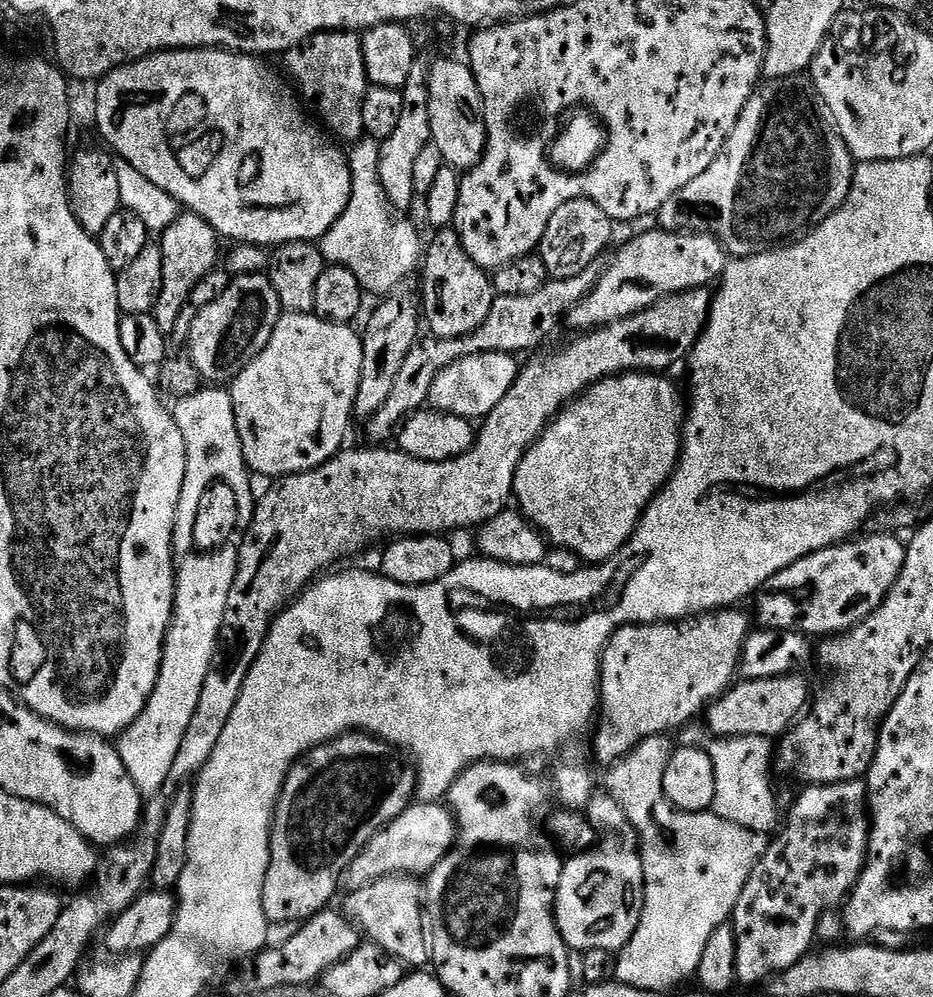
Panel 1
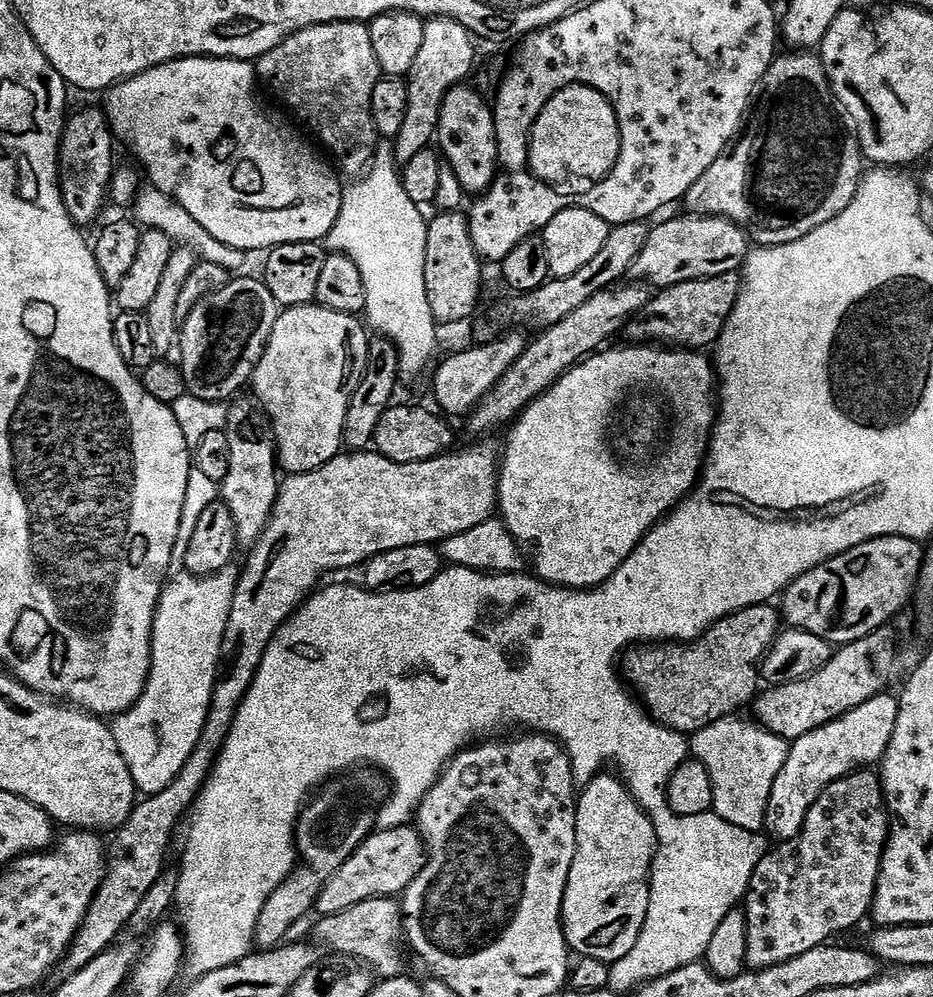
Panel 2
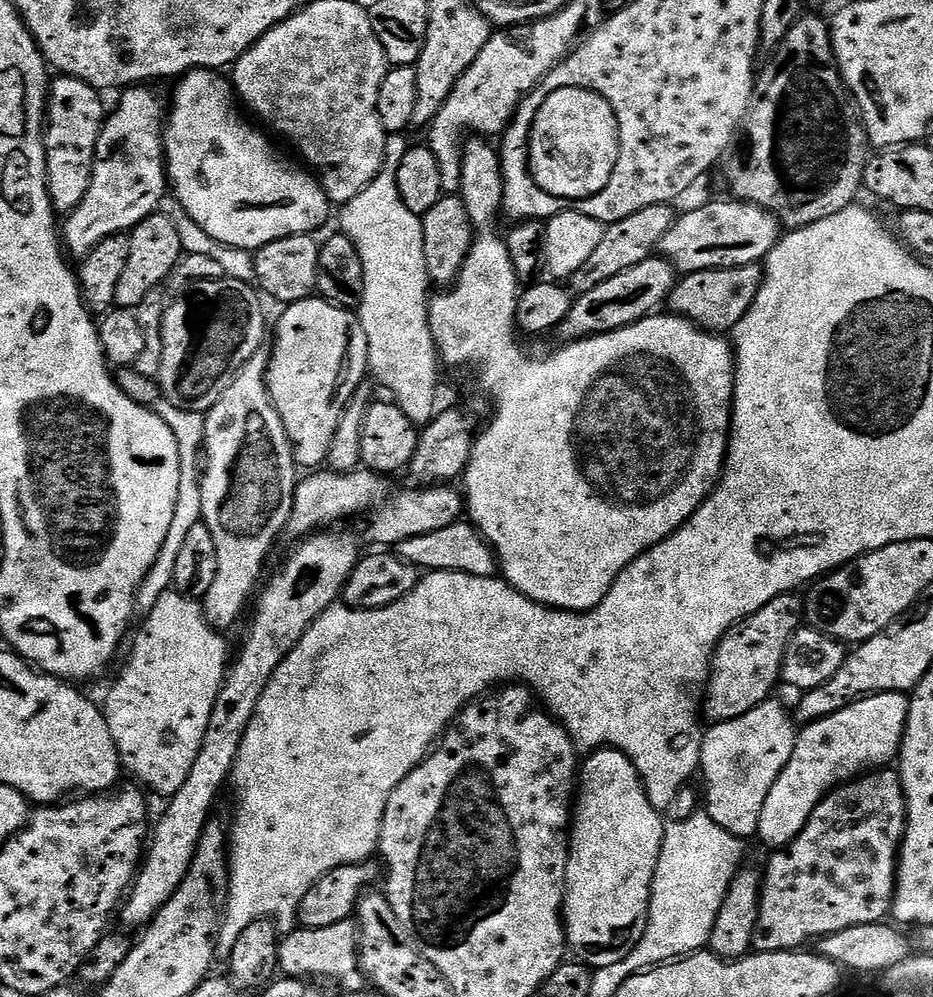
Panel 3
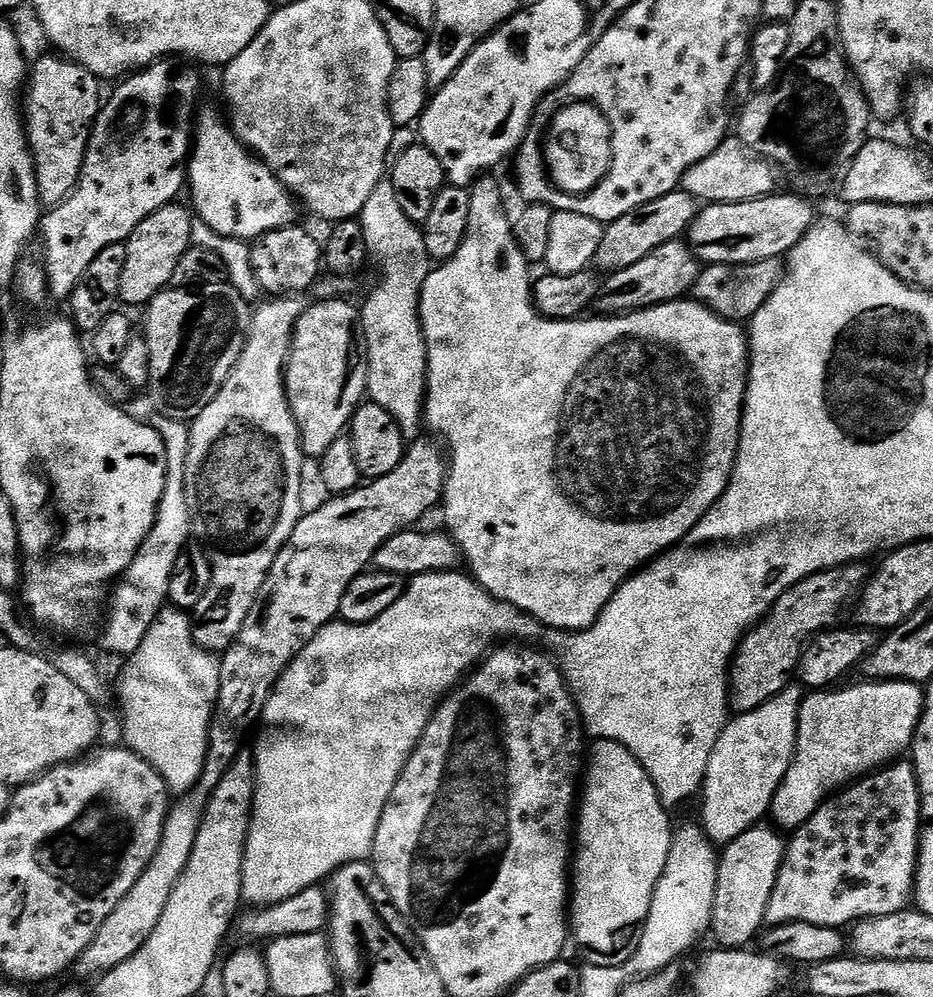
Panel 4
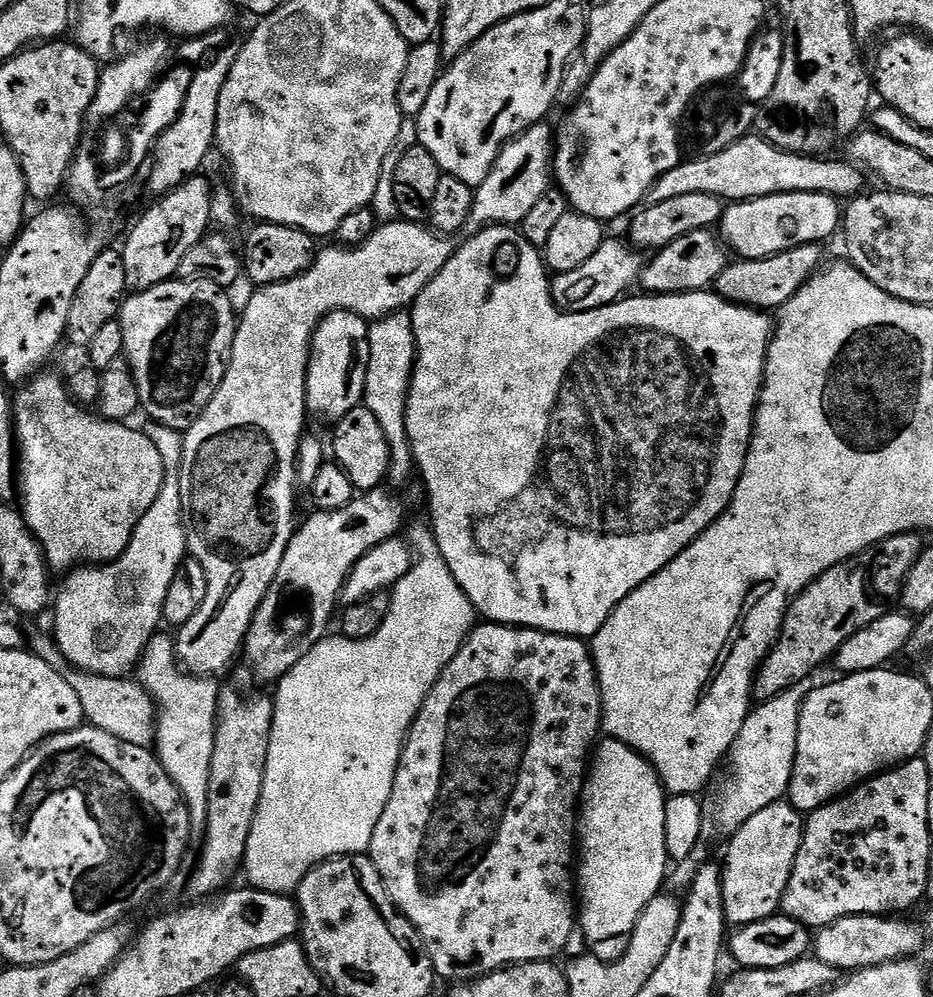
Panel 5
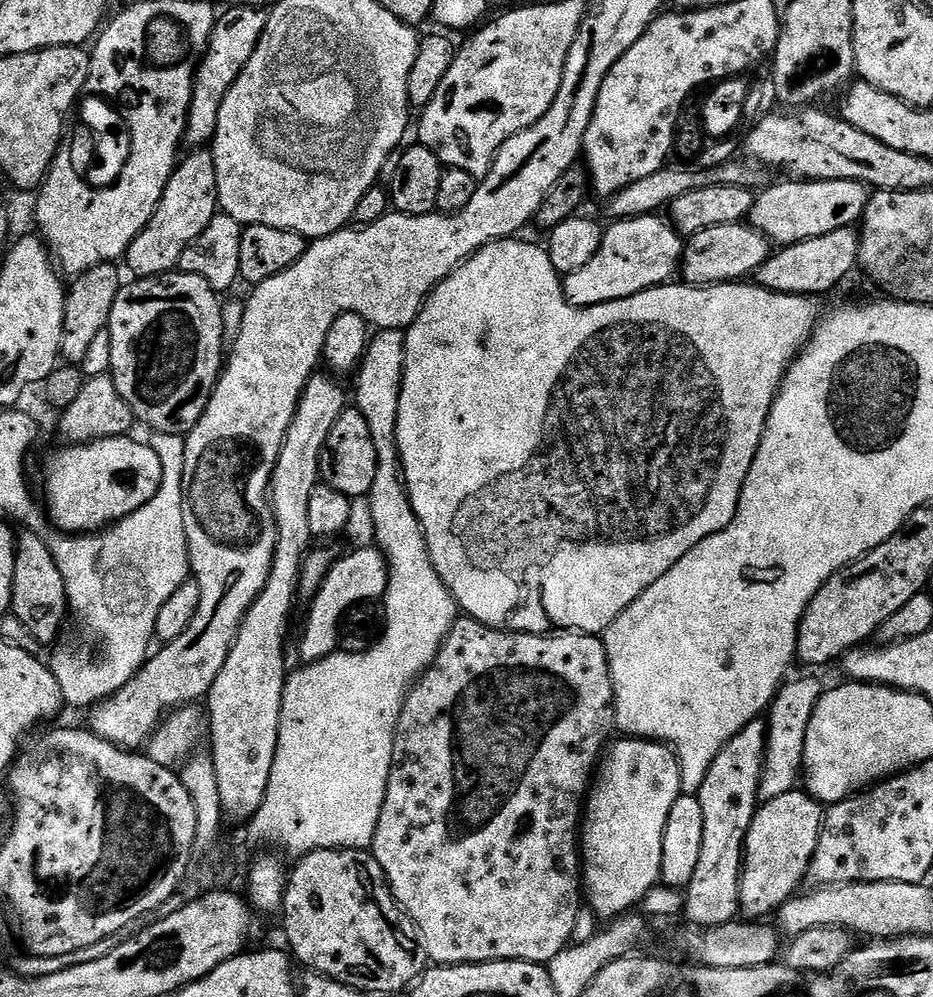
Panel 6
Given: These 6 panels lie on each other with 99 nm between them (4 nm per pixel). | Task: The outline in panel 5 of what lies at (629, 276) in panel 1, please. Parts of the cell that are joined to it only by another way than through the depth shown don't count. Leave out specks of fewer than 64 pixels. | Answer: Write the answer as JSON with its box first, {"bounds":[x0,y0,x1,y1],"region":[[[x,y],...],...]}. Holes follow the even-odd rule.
{"bounds":[718,192,842,260],"region":[[[791,192],[790,194],[774,194],[766,198],[753,200],[737,200],[729,203],[724,209],[724,216],[718,225],[718,236],[725,249],[731,250],[742,260],[757,260],[774,254],[782,254],[791,248],[801,248],[803,244],[820,244],[832,235],[837,235],[842,224],[842,204],[835,196],[818,194],[817,192]]]}

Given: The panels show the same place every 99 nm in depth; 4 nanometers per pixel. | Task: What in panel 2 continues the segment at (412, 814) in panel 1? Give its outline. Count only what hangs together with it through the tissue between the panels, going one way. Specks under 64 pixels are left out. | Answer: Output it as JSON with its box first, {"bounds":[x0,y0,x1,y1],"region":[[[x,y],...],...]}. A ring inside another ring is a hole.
{"bounds":[315,826,426,916],"region":[[[412,826],[386,828],[369,834],[364,841],[334,870],[334,874],[322,886],[322,894],[318,894],[315,911],[320,916],[342,914],[342,910],[350,910],[350,906],[358,906],[358,902],[366,902],[374,898],[399,897],[418,878],[424,868],[426,845],[417,829]]]}

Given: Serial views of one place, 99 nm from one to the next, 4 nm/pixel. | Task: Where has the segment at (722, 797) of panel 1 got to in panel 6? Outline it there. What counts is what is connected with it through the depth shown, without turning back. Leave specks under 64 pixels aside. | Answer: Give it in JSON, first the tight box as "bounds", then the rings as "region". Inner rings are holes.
{"bounds":[760,674,826,800],"region":[[[808,674],[801,680],[789,679],[776,694],[766,712],[768,745],[764,748],[764,769],[760,774],[760,800],[778,798],[781,794],[797,787],[804,767],[804,747],[806,746],[806,726],[810,726],[810,714],[818,706],[818,698],[826,691],[826,684]]]}

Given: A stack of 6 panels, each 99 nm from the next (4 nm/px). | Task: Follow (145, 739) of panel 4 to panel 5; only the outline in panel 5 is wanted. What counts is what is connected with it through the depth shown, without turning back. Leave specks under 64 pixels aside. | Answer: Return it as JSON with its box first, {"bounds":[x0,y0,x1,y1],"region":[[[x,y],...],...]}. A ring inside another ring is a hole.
{"bounds":[138,632,222,850],"region":[[[157,632],[147,643],[138,665],[139,672],[139,683],[158,703],[154,750],[161,766],[178,786],[187,803],[191,818],[189,845],[198,850],[203,847],[209,820],[210,762],[213,761],[222,686],[215,677],[198,676],[184,671],[176,655],[173,637],[168,637],[163,632]]]}

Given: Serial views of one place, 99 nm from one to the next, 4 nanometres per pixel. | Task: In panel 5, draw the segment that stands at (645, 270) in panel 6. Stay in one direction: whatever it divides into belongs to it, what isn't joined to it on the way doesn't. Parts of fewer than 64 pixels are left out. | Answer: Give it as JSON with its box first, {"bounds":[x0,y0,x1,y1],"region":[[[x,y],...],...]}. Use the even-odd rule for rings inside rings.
{"bounds":[551,238,646,312],"region":[[[605,238],[602,246],[594,250],[594,258],[582,262],[578,270],[561,272],[551,277],[552,301],[561,312],[589,312],[607,304],[615,304],[629,291],[627,288],[631,284],[635,285],[639,281],[640,272],[646,263],[645,257],[640,257],[643,255],[631,243],[621,240]]]}

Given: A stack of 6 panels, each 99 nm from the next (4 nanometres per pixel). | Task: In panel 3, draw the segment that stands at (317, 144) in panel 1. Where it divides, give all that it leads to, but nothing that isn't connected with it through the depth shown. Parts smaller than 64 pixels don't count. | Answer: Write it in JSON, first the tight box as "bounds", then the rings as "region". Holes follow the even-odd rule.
{"bounds":[163,68,330,250],"region":[[[197,68],[193,71],[185,72],[177,84],[180,85],[176,88],[173,102],[172,100],[170,102],[170,113],[166,118],[163,138],[170,188],[174,193],[175,199],[179,200],[180,205],[186,210],[186,214],[190,214],[190,218],[194,218],[194,222],[198,222],[198,226],[202,226],[202,230],[206,230],[206,234],[210,234],[210,238],[214,238],[218,242],[222,242],[231,248],[255,250],[266,246],[270,242],[278,242],[278,238],[306,236],[319,233],[319,228],[328,220],[328,208],[330,209],[330,201],[324,192],[323,184],[320,183],[319,179],[317,179],[311,171],[305,170],[299,163],[297,163],[298,165],[291,164],[286,157],[279,156],[279,154],[276,153],[275,146],[272,145],[258,129],[251,128],[251,126],[240,117],[240,112],[236,109],[238,97],[233,85],[230,83],[229,77],[216,70]]]}

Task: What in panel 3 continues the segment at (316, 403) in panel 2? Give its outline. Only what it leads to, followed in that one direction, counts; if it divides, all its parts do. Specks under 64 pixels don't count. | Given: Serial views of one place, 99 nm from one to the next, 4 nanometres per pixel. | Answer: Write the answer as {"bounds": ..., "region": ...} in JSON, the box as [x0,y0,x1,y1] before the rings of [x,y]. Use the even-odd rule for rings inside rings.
{"bounds":[268,298,369,470],"region":[[[323,298],[299,300],[287,305],[281,312],[284,313],[281,314],[280,321],[276,324],[276,341],[273,342],[272,352],[270,351],[268,356],[268,393],[272,398],[273,406],[278,410],[282,422],[286,426],[286,434],[292,443],[292,453],[296,456],[297,465],[301,469],[308,468],[304,470],[316,470],[327,461],[328,452],[331,450],[332,443],[334,442],[334,434],[338,430],[338,422],[342,418],[344,411],[348,408],[349,402],[352,401],[352,396],[358,390],[358,386],[365,383],[366,377],[369,375],[366,330],[362,330],[362,322],[355,311],[339,308],[338,305],[332,304]]]}

